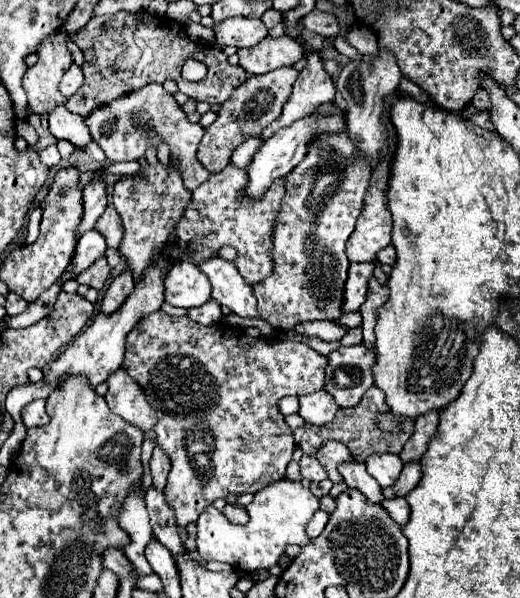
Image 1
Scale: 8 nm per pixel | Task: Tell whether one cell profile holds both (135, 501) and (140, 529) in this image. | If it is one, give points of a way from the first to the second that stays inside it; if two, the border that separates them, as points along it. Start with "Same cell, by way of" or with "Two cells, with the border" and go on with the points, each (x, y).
Same cell, by way of (133, 515)

